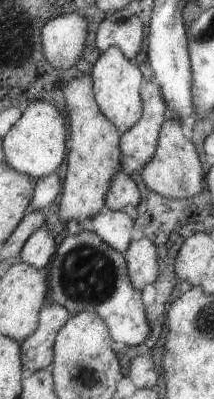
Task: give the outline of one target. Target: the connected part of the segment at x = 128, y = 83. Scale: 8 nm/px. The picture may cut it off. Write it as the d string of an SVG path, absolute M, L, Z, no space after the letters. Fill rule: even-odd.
M110 47L96 59L96 63L90 69L90 75L92 75L92 83L96 83L96 107L100 107L100 111L104 113L104 119L108 119L112 127L120 131L120 135L128 133L128 129L132 129L132 125L136 125L140 117L144 117L144 107L140 99L142 75L138 67L128 59L124 59L122 51L118 51L116 47Z

